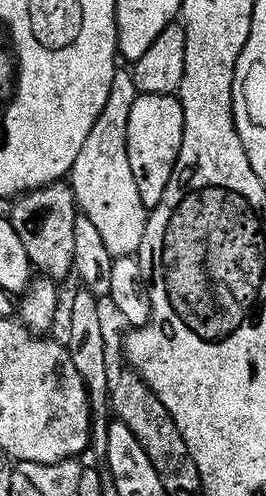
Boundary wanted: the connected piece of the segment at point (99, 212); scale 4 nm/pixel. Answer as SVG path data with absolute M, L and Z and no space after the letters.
M117 71L114 87L110 87L110 99L102 115L98 115L98 123L94 123L90 139L82 143L82 155L78 155L70 174L79 212L94 223L102 235L102 243L106 243L106 251L110 251L113 259L139 254L148 226L150 210L142 203L142 195L138 195L138 182L134 180L134 171L130 171L128 154L130 111L137 96L131 72Z

